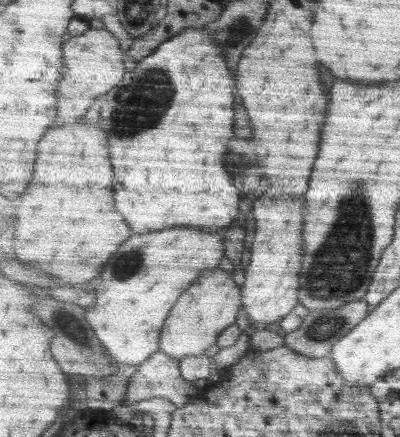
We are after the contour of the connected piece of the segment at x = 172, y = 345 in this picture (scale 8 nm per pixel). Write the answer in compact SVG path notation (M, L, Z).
M224 269L208 271L200 281L194 282L192 288L188 288L176 309L172 310L172 319L168 319L163 331L161 349L180 359L206 353L206 349L218 343L224 330L236 324L242 305L243 291L234 281L234 275Z

